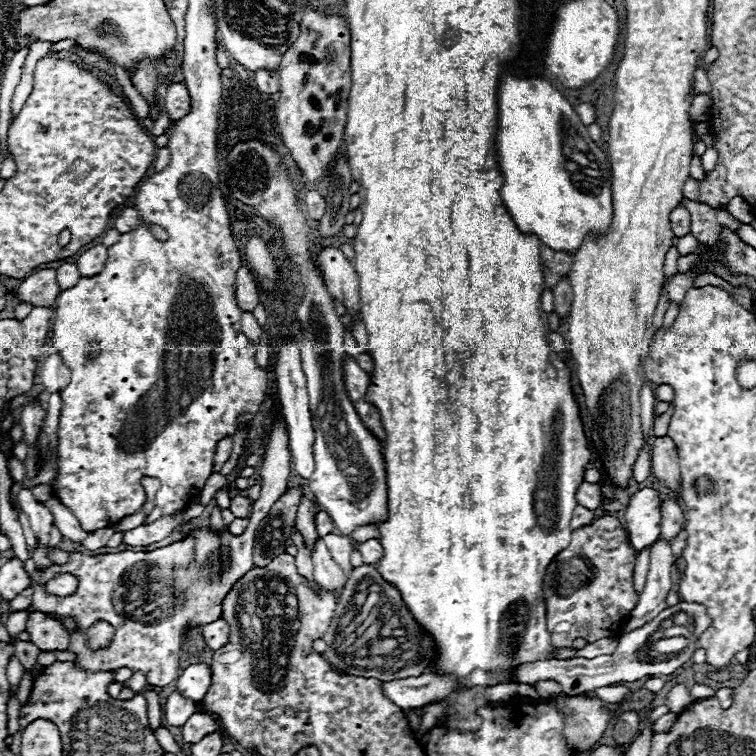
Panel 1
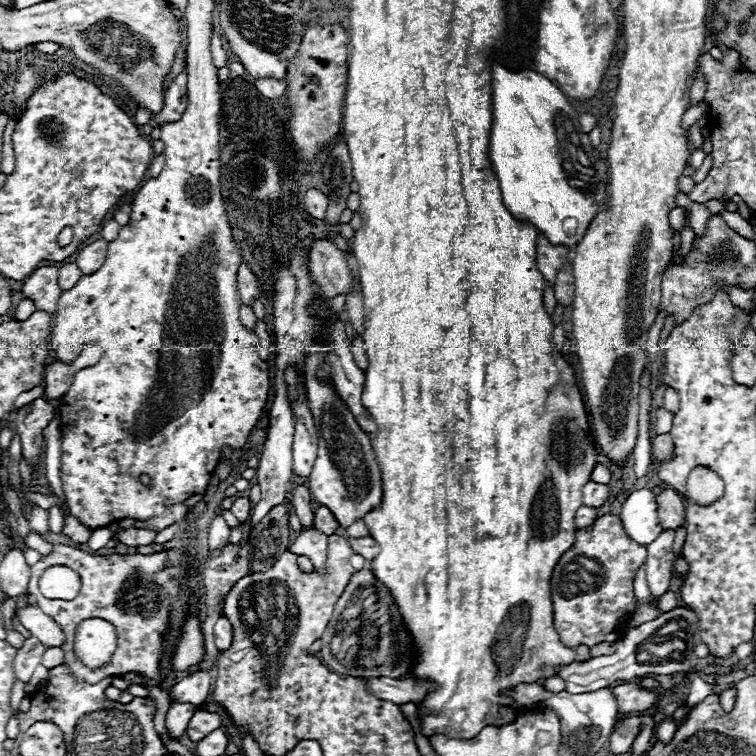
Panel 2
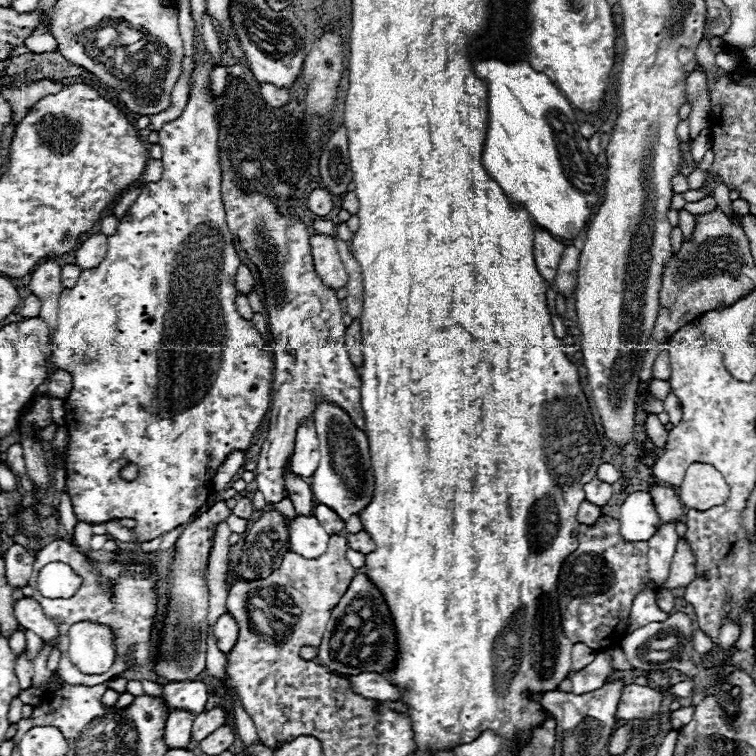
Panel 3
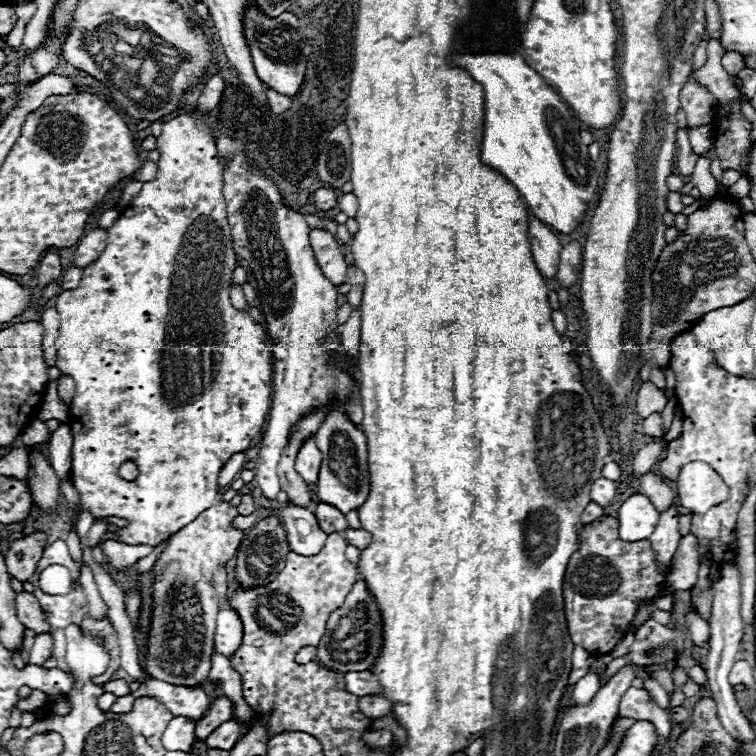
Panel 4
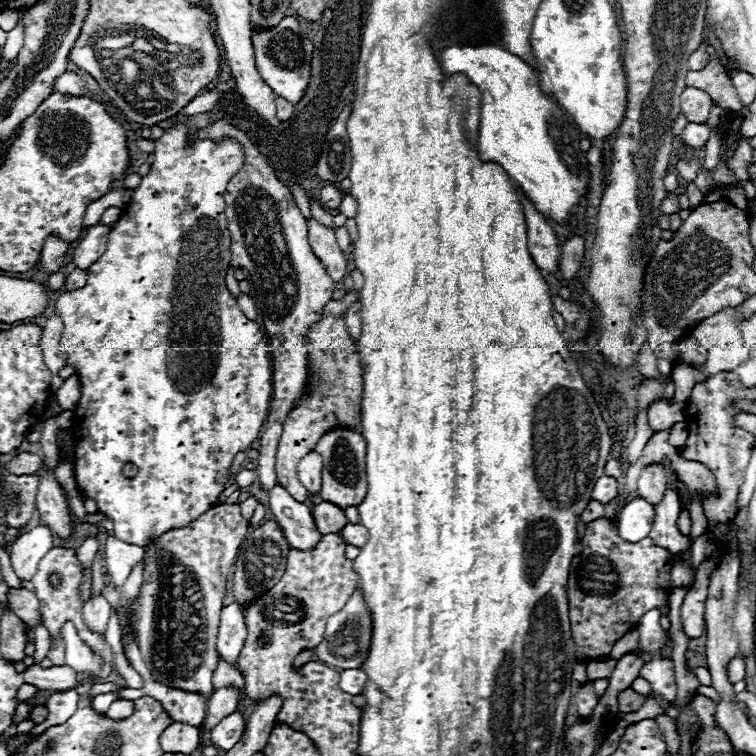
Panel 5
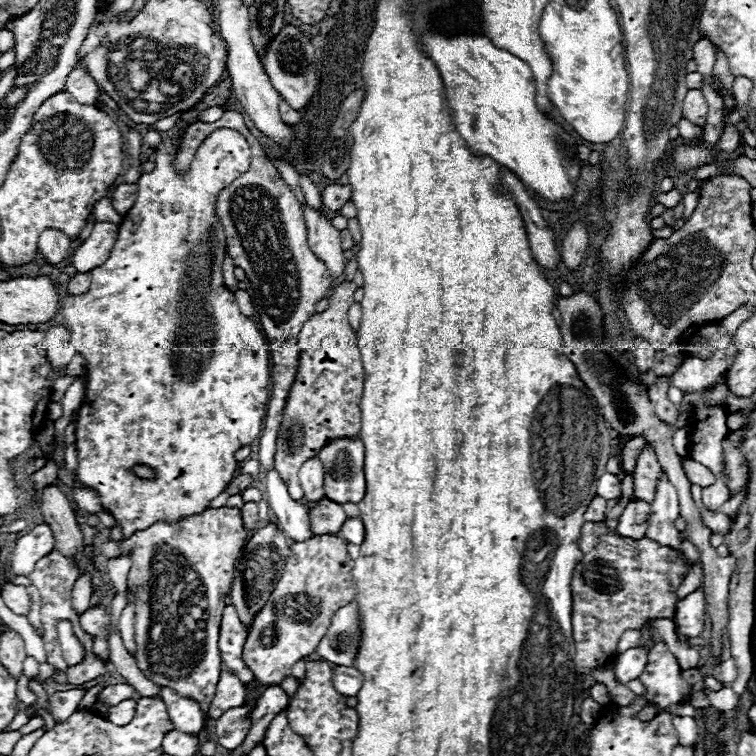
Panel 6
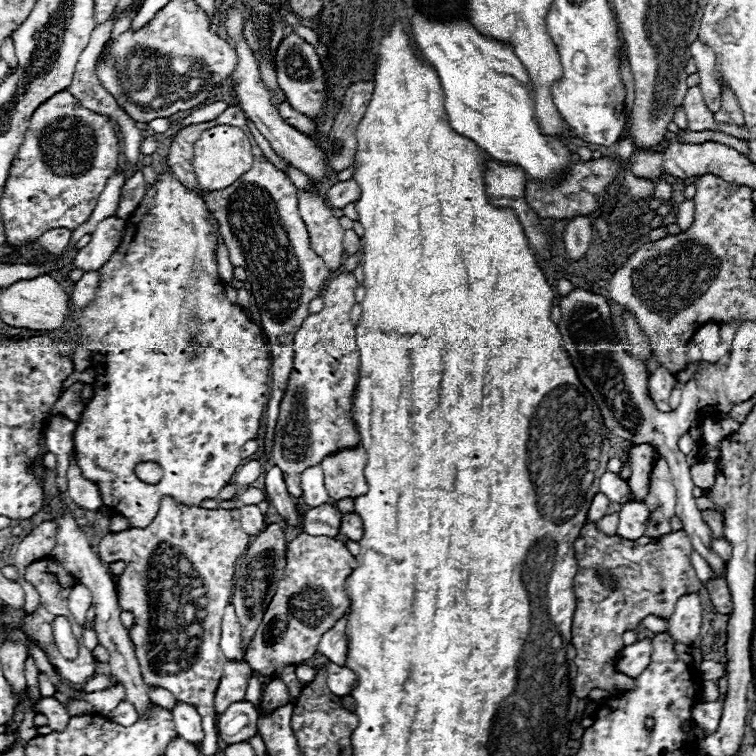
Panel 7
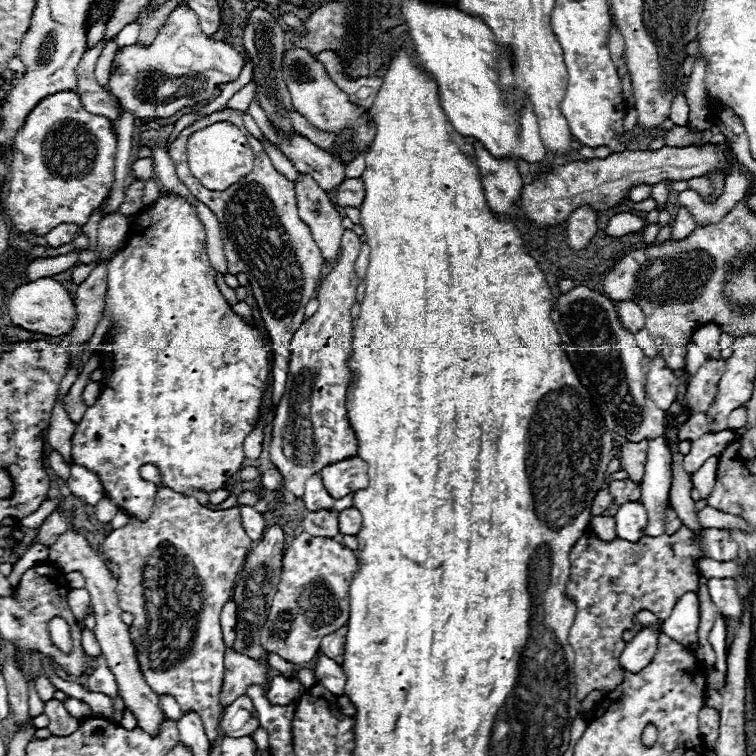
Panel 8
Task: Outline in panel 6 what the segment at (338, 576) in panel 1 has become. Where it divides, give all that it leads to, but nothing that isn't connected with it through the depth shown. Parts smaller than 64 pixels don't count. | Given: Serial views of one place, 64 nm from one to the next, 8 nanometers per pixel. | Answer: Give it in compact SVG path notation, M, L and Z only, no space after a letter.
M272 470L266 476L266 488L264 488L264 496L270 504L270 510L276 516L276 524L278 528L282 528L282 532L292 540L292 542L302 542L302 540L310 540L314 538L314 534L310 532L310 514L308 508L296 500L290 498L286 484L280 480L278 472Z

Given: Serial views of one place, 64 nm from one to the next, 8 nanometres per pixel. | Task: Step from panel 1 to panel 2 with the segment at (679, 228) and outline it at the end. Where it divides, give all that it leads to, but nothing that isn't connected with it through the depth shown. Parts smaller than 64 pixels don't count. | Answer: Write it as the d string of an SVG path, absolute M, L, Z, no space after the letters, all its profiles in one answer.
M678 206L670 212L670 226L672 226L674 232L682 232L682 228L684 228L684 208Z

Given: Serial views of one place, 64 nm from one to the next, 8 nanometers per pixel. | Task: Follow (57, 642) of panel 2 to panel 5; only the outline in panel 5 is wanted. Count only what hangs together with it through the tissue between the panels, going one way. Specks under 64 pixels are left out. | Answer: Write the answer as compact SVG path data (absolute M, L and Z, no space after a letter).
M12 588L8 594L8 602L16 616L30 628L36 628L42 624L42 614L40 614L40 602L32 590L26 588Z

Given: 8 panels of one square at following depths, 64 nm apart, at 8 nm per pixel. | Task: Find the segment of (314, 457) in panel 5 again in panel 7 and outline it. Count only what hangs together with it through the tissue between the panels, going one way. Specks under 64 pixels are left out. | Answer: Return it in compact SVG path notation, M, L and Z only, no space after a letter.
M320 464L314 468L306 468L306 472L302 472L302 476L300 476L300 482L302 482L302 490L304 490L302 500L310 508L324 504L324 502L332 502L324 488L324 476L322 476Z

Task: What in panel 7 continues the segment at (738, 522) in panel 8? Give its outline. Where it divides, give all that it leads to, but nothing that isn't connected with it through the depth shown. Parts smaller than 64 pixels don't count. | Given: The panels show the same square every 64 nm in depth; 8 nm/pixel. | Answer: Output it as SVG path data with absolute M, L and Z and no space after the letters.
M704 510L702 516L704 516L704 520L710 524L714 536L720 538L720 532L724 530L724 526L722 526L722 514L720 514L720 512L712 512L712 510Z

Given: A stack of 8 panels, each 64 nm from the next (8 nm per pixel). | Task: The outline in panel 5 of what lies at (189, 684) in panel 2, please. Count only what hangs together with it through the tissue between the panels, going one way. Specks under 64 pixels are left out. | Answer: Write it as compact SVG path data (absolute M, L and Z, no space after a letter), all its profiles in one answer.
M130 630L130 638L128 638L128 658L132 662L132 666L140 668L140 676L142 676L144 684L142 684L140 690L124 688L118 698L136 700L136 698L142 698L142 696L152 696L158 702L162 702L162 706L166 708L166 712L170 714L170 718L174 722L182 720L182 722L192 724L192 726L200 726L204 722L208 698L202 696L202 694L196 694L196 692L182 692L180 688L170 688L170 686L164 686L164 684L156 682L150 676L150 672L146 670L146 664L144 664L142 656L140 656L140 650L138 650L138 646L134 642L132 630Z

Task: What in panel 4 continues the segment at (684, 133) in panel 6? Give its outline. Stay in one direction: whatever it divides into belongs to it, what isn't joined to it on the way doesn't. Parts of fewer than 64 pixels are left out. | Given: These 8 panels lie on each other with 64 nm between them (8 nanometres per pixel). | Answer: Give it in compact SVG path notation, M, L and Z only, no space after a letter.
M702 126L702 128L688 130L688 136L690 136L690 146L692 146L694 154L704 156L712 148L712 142L714 142L712 126Z

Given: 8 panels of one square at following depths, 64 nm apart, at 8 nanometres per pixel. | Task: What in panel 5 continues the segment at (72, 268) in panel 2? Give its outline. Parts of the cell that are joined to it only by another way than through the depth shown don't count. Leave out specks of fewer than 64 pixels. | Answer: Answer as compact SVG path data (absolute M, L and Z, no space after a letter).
M74 268L74 270L66 276L66 280L64 280L64 290L66 290L66 292L78 290L78 288L84 286L84 282L86 282L86 272L80 270L80 268Z

